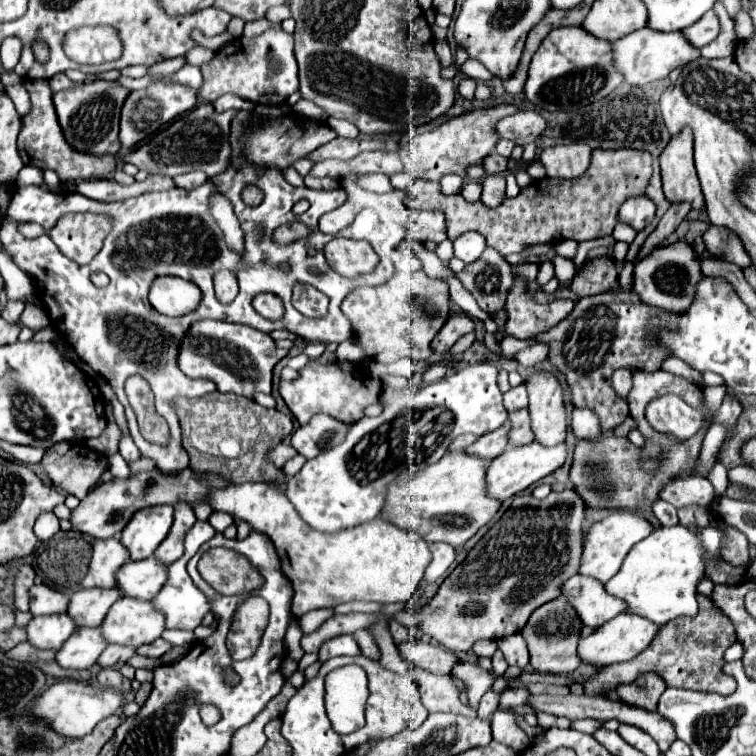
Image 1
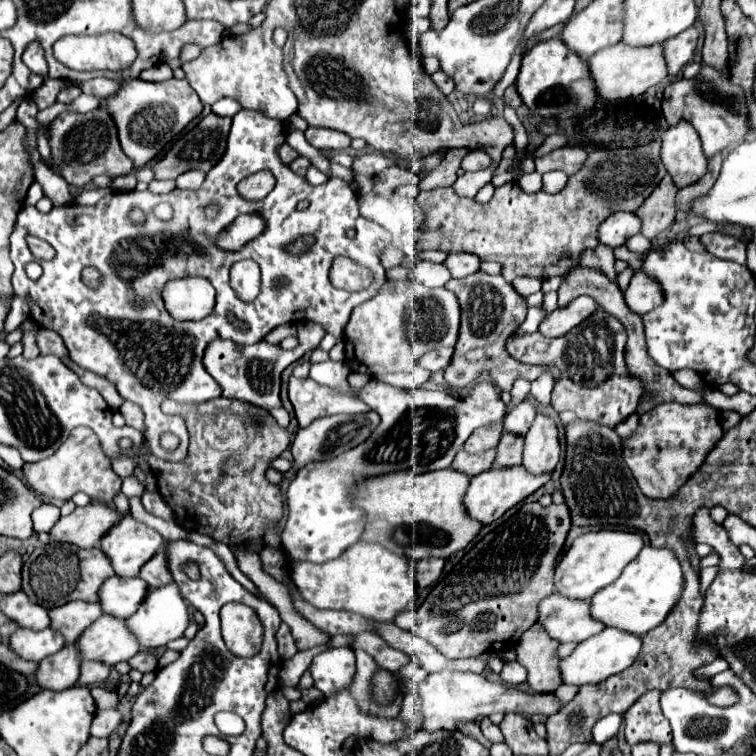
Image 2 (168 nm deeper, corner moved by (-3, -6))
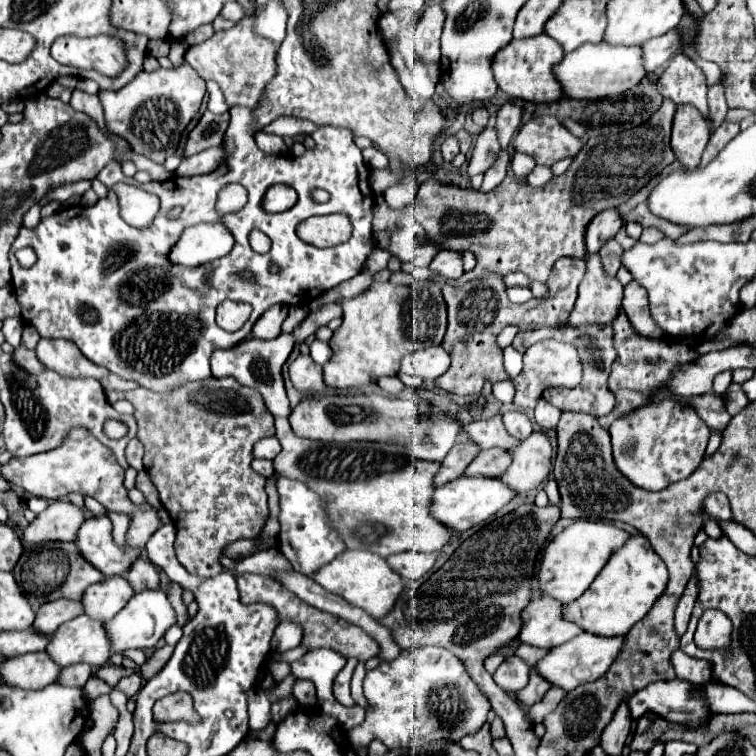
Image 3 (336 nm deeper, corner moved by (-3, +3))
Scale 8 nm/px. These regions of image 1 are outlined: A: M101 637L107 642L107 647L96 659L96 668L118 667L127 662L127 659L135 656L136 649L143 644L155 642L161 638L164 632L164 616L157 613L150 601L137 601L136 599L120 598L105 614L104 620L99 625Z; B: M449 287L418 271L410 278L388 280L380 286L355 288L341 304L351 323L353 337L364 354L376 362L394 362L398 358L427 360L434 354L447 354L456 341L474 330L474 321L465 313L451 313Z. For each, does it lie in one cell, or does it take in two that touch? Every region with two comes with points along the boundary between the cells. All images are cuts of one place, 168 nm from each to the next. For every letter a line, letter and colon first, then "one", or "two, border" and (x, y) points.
A: two, border (107, 645), (112, 643), (130, 646), (135, 649)
B: two, border (451, 313), (429, 343), (432, 352)

